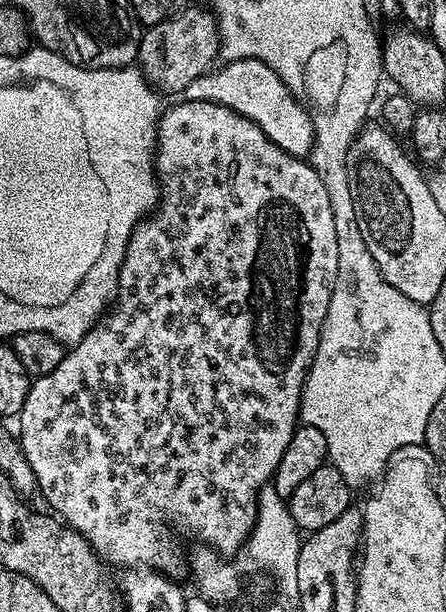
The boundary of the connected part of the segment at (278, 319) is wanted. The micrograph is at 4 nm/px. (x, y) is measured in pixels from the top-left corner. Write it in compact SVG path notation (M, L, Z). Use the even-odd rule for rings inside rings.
M180 99L179 104L175 104L171 109L164 111L159 117L159 135L155 141L155 170L159 177L161 195L158 205L154 212L139 221L135 232L131 236L131 241L125 252L123 265L119 271L119 288L115 292L115 298L108 311L100 316L99 320L87 331L85 338L77 342L66 353L62 362L51 373L44 376L36 376L32 379L31 389L27 391L27 397L20 410L17 423L17 439L23 448L25 458L29 466L33 466L35 475L35 487L38 495L43 495L47 499L47 504L58 519L62 520L68 528L75 532L80 532L87 543L95 550L95 555L107 560L111 564L123 564L122 566L142 566L144 568L154 568L156 572L162 572L165 576L172 578L178 577L178 572L185 568L185 556L179 553L179 548L175 545L175 540L171 537L170 524L175 523L177 527L184 528L191 536L196 536L200 545L214 549L224 558L231 558L235 551L242 549L246 545L247 537L251 535L257 510L259 509L259 492L262 488L268 487L272 483L277 462L281 462L281 454L285 454L285 446L289 446L289 438L293 438L295 429L300 423L299 407L301 406L301 394L303 384L307 380L307 371L311 368L317 346L319 345L319 335L325 322L325 314L329 310L331 295L335 289L335 280L339 277L339 255L337 254L337 230L333 227L333 206L329 206L329 194L325 191L325 186L321 183L321 178L311 169L310 163L306 159L291 156L285 150L278 148L249 118L238 116L233 110L229 110L220 104L214 104L208 100L185 100Z

